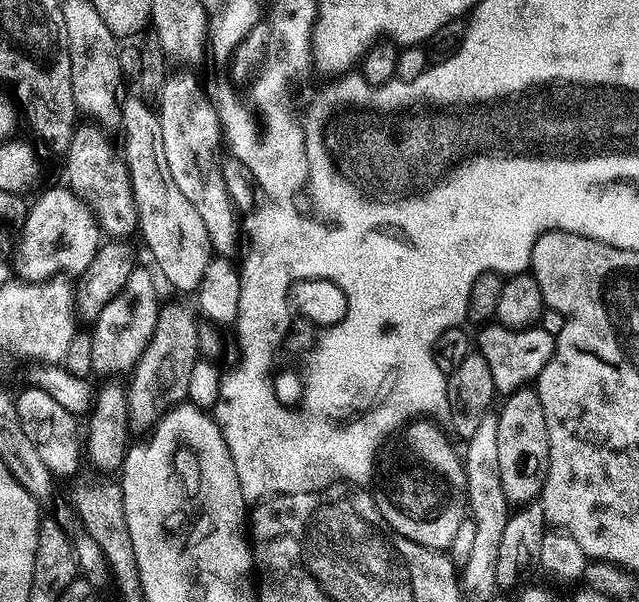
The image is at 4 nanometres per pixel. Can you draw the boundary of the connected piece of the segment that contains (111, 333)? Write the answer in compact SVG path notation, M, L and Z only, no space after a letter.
M142 268L131 271L122 291L101 308L101 316L93 323L90 331L92 340L92 371L99 374L123 374L134 370L139 357L145 352L157 324L160 303L155 303L155 286L151 274Z

